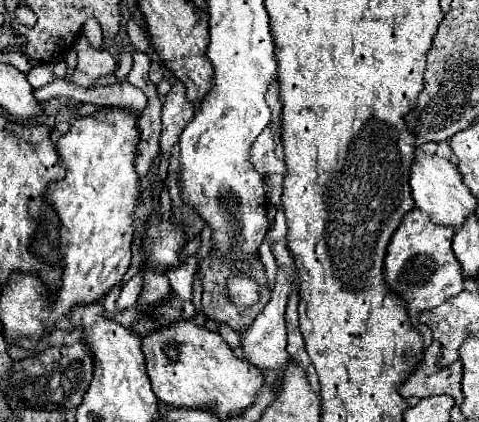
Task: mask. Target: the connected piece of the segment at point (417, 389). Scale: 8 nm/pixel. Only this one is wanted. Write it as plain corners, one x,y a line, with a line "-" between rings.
436,341
426,349
424,361
416,367
412,377
400,387
402,397
432,397
432,395
450,395
454,397
456,405
462,405
462,363
454,361
444,369
438,367
440,359
440,345

